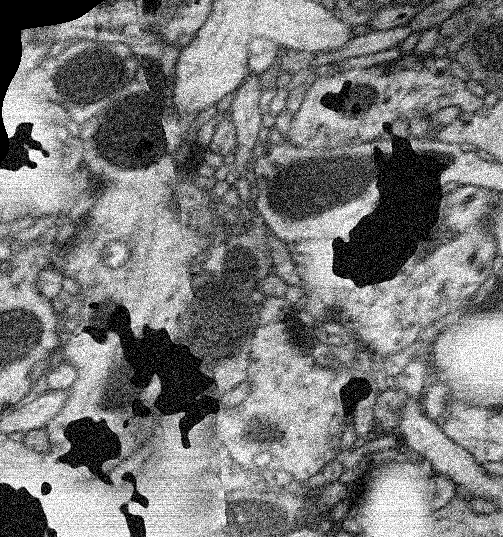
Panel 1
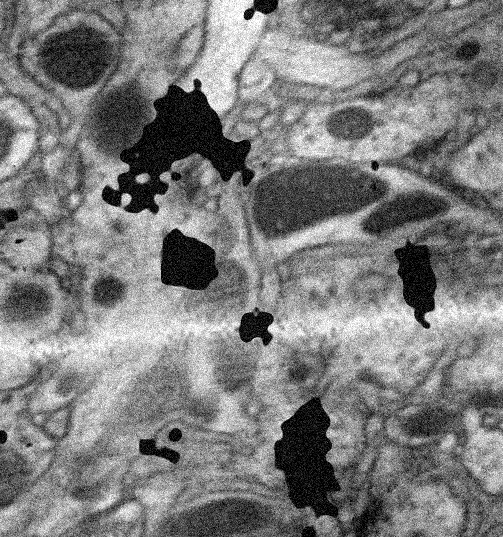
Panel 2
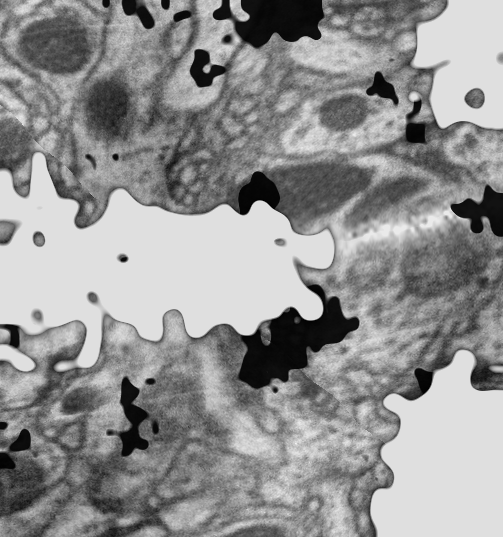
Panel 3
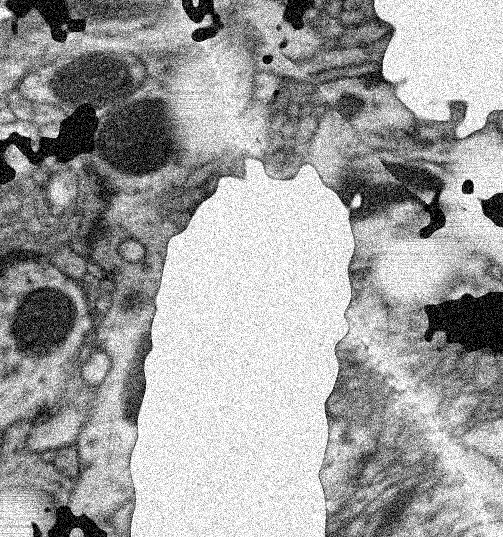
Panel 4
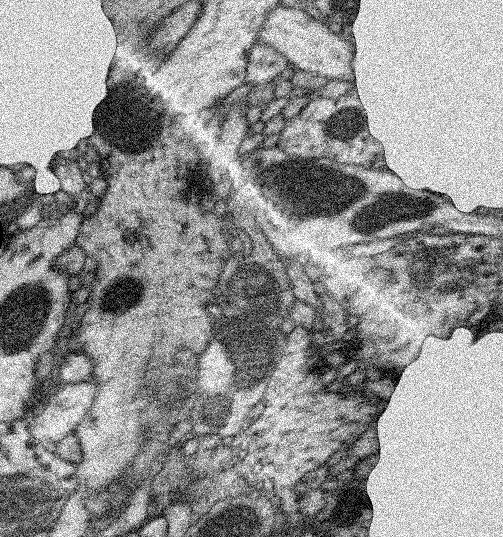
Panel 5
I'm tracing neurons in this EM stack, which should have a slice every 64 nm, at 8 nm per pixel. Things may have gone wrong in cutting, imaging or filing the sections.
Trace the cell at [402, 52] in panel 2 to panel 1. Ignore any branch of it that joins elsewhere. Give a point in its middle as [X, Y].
[378, 42]

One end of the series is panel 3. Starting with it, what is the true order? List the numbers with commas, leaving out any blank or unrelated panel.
3, 2, 5, 1, 4

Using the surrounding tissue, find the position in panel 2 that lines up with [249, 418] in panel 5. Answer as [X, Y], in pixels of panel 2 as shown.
[244, 417]

